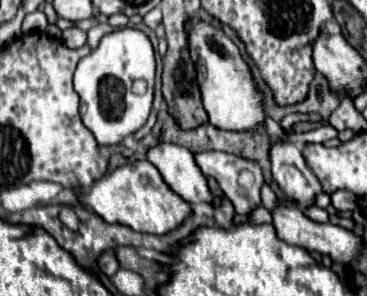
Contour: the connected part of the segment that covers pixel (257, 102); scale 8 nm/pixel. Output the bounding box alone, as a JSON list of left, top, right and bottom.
[184,18,266,132]

